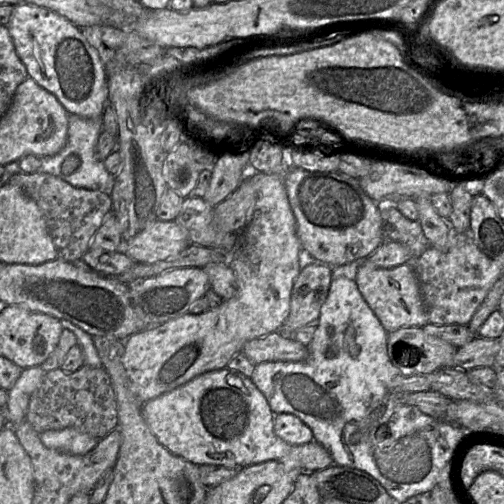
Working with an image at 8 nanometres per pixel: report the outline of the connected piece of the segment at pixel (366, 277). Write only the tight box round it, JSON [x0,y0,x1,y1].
[354,259,429,333]

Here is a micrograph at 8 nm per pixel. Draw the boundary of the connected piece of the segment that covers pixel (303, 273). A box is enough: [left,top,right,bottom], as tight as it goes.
[282,259,332,335]

